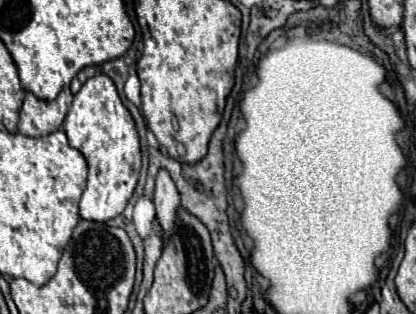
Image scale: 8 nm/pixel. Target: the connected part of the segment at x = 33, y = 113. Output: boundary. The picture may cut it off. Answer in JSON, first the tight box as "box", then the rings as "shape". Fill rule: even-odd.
{"box":[19,88,73,136],"shape":[[[63,88],[61,94],[47,102],[39,100],[35,94],[27,92],[21,118],[19,118],[19,134],[23,136],[47,136],[51,132],[57,132],[71,108],[73,94],[69,88]]]}

